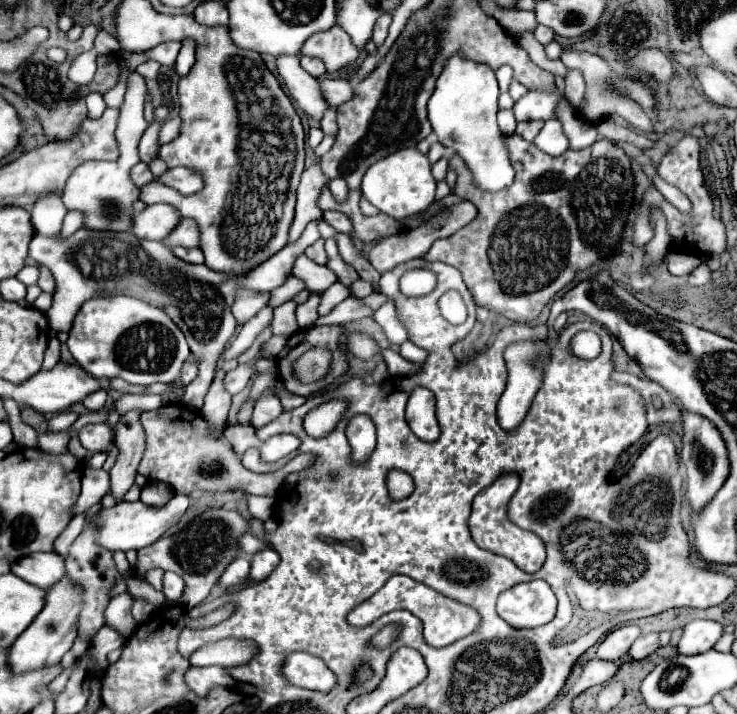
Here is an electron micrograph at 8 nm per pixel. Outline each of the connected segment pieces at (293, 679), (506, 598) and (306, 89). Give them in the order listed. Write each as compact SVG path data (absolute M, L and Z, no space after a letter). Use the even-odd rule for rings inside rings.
M305 652L289 654L283 664L283 674L291 684L317 692L329 692L337 684L335 674L325 666L325 662Z
M527 582L505 590L497 614L513 628L537 628L555 618L557 598L547 582Z
M279 56L277 70L285 84L285 90L297 102L297 106L313 120L321 120L329 106L327 106L323 92L319 88L319 80L309 76L301 68L297 56Z

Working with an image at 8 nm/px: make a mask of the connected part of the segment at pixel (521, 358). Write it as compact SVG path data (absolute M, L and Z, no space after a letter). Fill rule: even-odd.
M519 342L519 344L513 344L505 350L509 380L507 380L505 392L499 400L499 406L497 406L497 418L499 418L499 424L503 430L515 430L523 422L523 418L531 406L531 400L541 386L541 370L537 368L537 362L541 360L541 352L543 352L541 342L535 342L535 344Z

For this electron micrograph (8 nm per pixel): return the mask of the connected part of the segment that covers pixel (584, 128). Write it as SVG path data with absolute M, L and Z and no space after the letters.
M561 98L559 104L557 104L555 116L557 116L557 120L563 124L563 130L565 130L567 138L569 138L569 148L581 150L581 148L591 146L591 144L597 140L597 130L595 130L595 126L581 124L579 114L577 114L577 112L571 108L571 104L565 102L563 98Z

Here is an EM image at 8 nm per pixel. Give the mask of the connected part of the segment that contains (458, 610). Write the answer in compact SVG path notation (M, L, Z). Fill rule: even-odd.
M393 576L391 580L387 580L387 584L379 590L379 596L371 596L369 600L361 602L359 606L355 606L349 614L347 614L347 622L351 626L365 626L371 624L373 620L377 620L379 616L391 612L391 610L409 610L411 614L415 614L421 622L423 622L423 632L425 632L425 640L429 640L431 646L435 648L443 648L459 638L469 636L471 632L475 632L475 628L479 626L481 618L477 612L473 612L473 608L459 604L457 600L451 600L439 592L435 592L433 588L409 578L409 576Z

